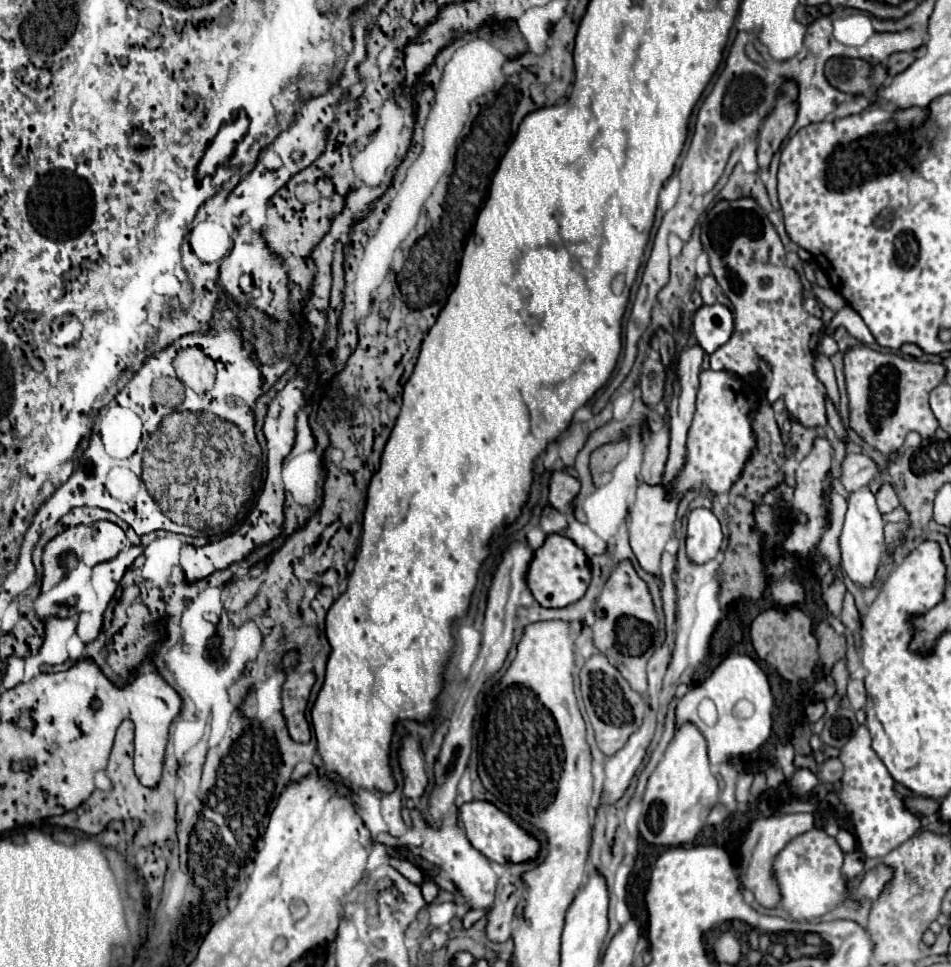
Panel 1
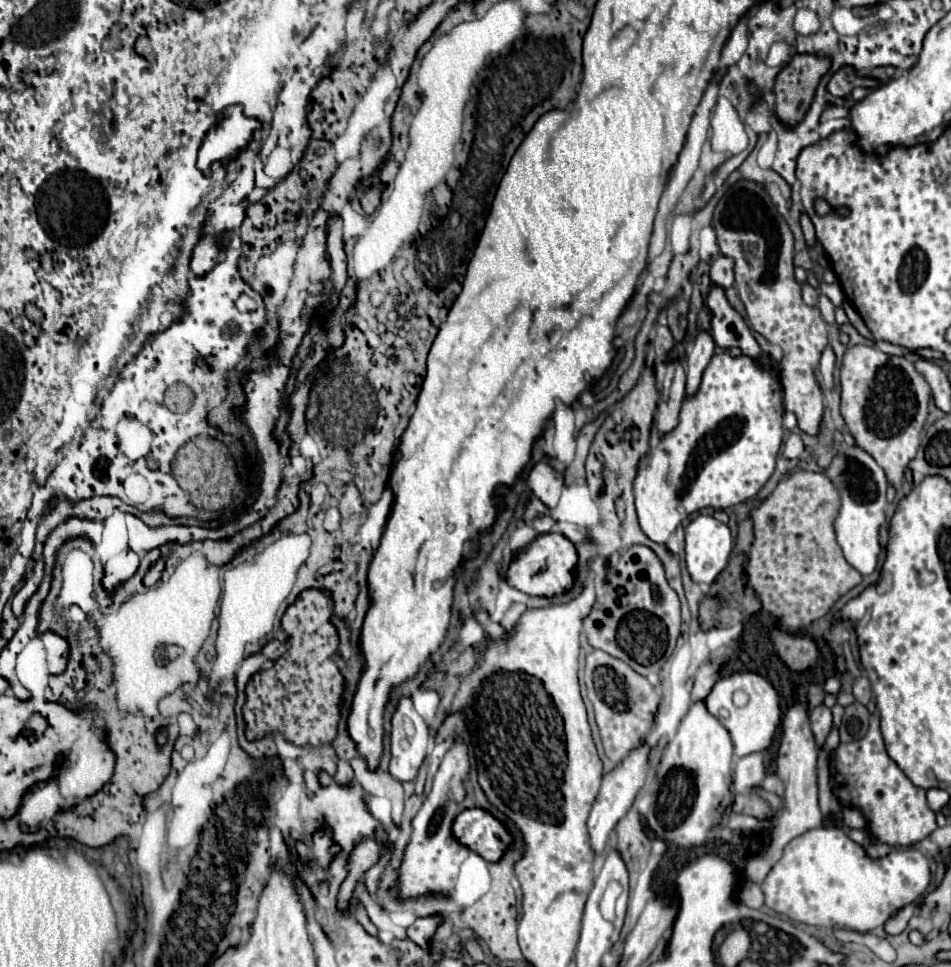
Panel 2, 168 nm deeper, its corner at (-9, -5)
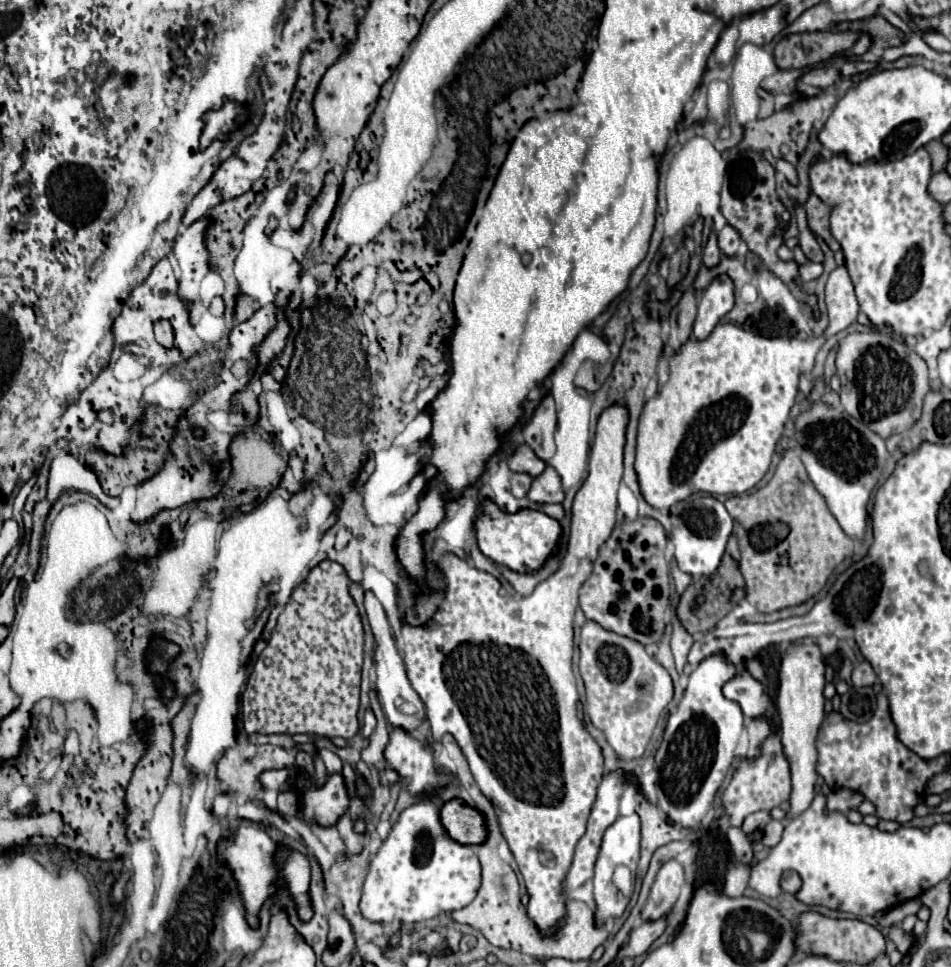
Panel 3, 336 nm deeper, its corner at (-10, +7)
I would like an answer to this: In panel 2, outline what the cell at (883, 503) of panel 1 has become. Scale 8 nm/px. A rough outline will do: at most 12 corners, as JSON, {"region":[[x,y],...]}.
{"region":[[847,349],[841,415],[901,487],[929,383],[905,357]]}

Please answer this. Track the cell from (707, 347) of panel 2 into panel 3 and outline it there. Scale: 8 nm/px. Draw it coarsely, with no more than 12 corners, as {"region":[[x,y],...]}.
{"region":[[718,275],[702,293],[694,337],[704,339],[734,307],[734,283]]}

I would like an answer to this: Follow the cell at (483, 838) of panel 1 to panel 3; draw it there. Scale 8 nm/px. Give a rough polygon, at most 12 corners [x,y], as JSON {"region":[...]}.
{"region":[[462,799],[446,801],[440,821],[462,845],[484,841],[482,813]]}

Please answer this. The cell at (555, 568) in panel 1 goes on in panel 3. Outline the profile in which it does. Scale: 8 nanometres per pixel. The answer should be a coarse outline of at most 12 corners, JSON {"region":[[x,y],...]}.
{"region":[[480,503],[480,551],[512,571],[554,553],[560,523],[538,509]]}

